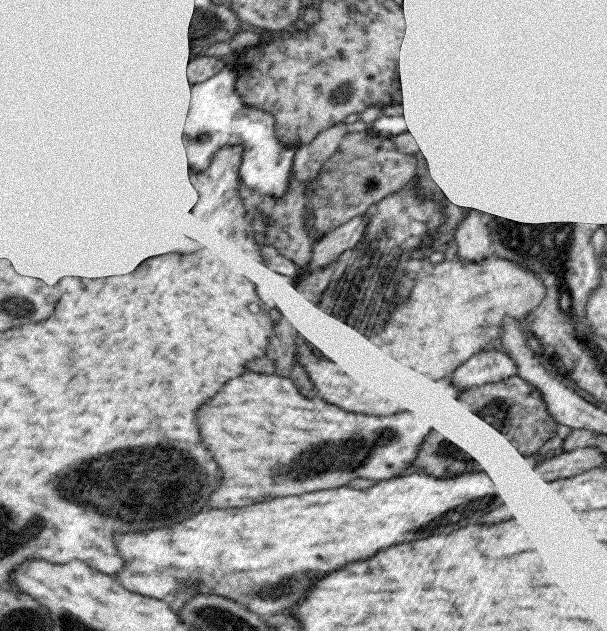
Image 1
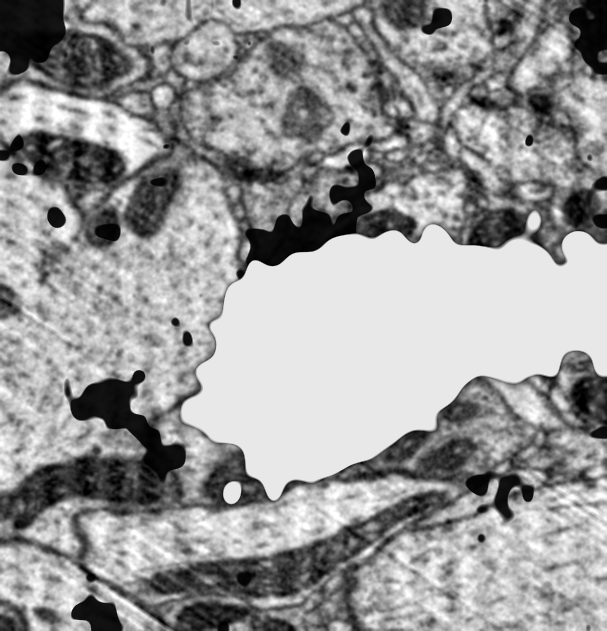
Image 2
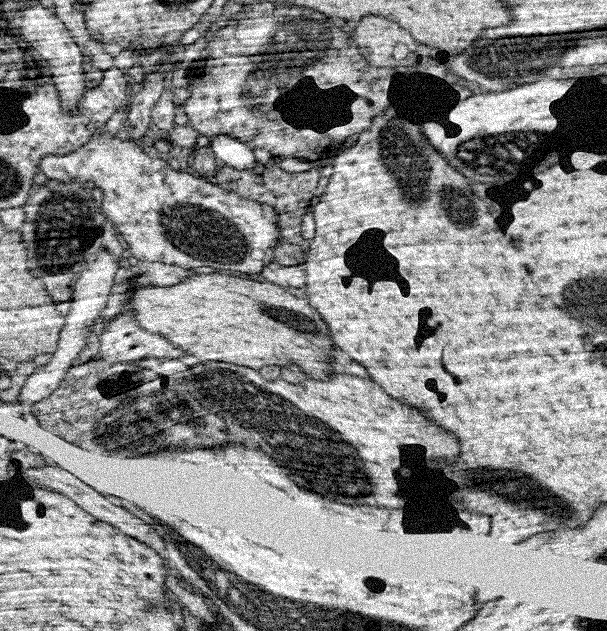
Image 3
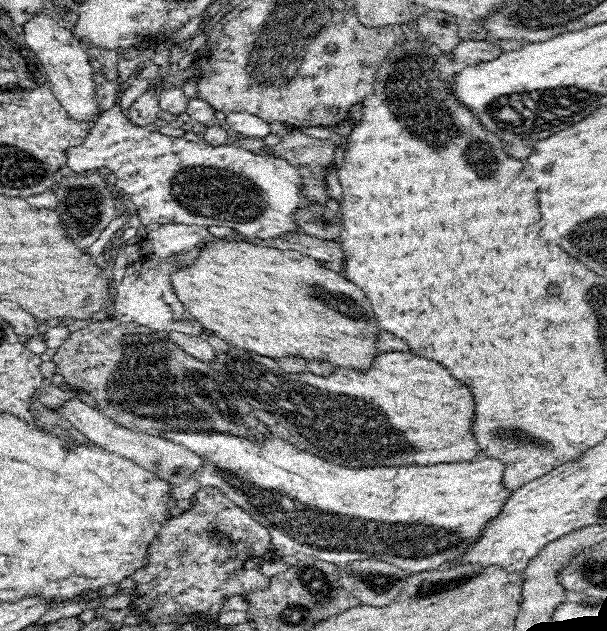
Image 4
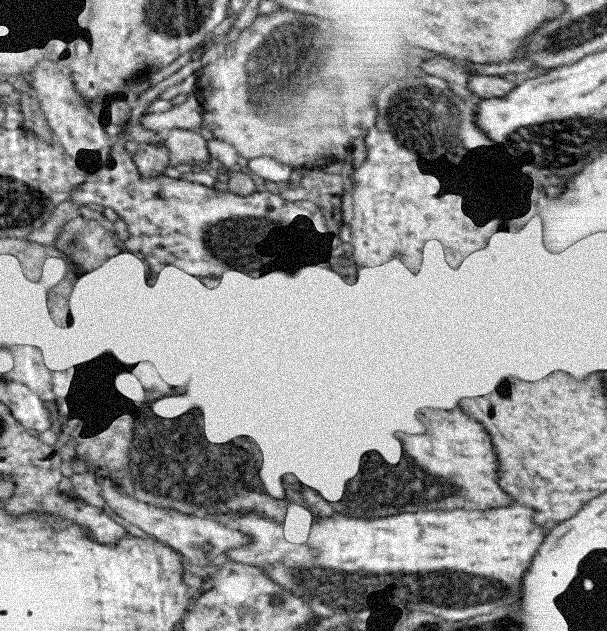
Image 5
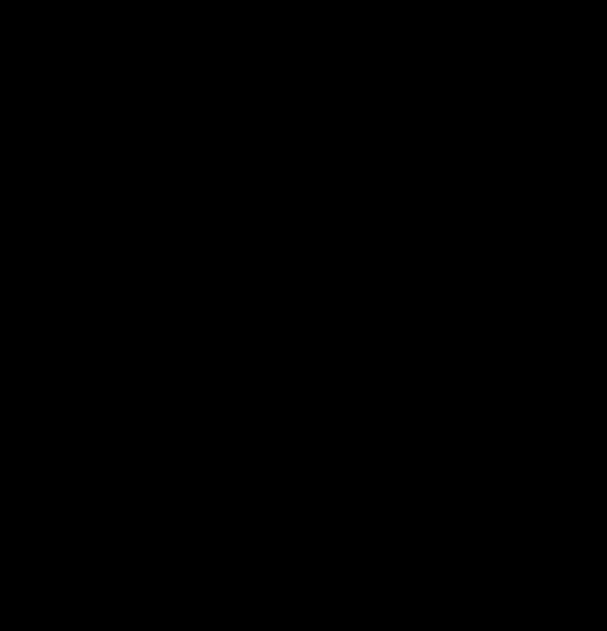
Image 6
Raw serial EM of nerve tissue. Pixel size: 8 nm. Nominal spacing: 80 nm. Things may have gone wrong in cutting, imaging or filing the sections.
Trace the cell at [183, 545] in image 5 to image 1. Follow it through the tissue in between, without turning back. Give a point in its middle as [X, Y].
[566, 465]

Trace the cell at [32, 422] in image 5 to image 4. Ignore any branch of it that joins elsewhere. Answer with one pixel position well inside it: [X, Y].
[3, 309]

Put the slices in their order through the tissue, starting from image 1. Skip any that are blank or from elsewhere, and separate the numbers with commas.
1, 2, 3, 4, 5

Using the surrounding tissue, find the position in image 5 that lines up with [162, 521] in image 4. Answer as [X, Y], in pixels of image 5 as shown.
[195, 599]

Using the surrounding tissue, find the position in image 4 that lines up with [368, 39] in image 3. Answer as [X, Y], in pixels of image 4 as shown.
[361, 3]

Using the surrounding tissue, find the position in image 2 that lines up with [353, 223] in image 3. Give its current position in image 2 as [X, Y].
[199, 241]

